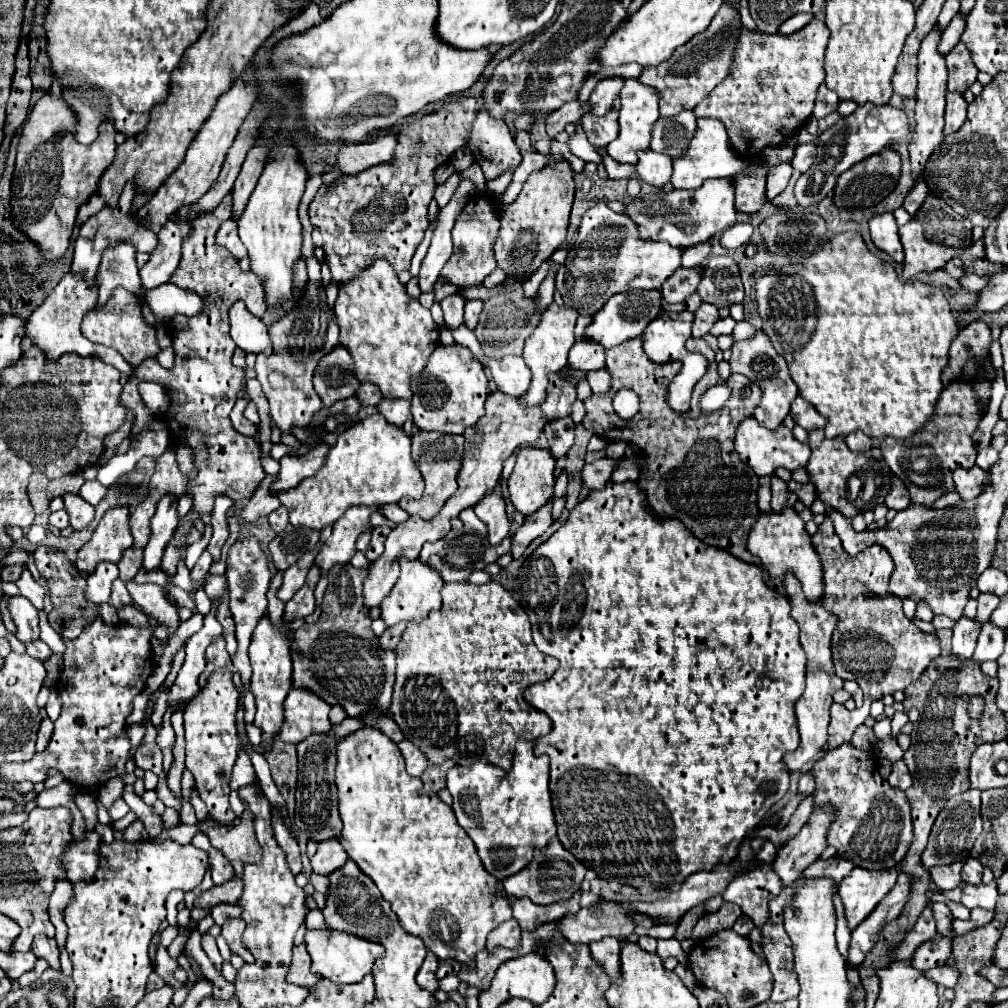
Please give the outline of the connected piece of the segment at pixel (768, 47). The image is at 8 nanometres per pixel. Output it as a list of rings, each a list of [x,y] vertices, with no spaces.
[[[813,20],[811,24],[801,28],[801,32],[785,36],[783,46],[781,46],[781,34],[749,32],[743,28],[739,42],[737,42],[731,74],[707,98],[703,98],[701,104],[695,106],[695,114],[721,120],[727,128],[733,150],[745,160],[759,156],[765,146],[779,146],[787,142],[793,136],[793,132],[801,128],[811,116],[817,86],[825,82],[823,64],[825,64],[827,42],[829,42],[829,28],[821,20]]]

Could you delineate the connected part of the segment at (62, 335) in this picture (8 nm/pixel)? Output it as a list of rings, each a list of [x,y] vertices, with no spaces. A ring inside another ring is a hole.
[[[65,274],[63,280],[55,286],[55,290],[47,296],[47,300],[27,318],[27,322],[23,326],[25,338],[29,338],[33,346],[37,346],[37,348],[41,348],[45,352],[47,362],[53,362],[53,360],[61,358],[67,352],[75,352],[79,356],[99,356],[103,362],[115,366],[125,376],[131,376],[133,366],[125,364],[123,356],[115,348],[99,346],[99,344],[87,340],[79,330],[81,320],[93,308],[95,302],[97,302],[97,296],[93,296],[93,286],[87,286],[85,280],[81,280],[81,276]]]

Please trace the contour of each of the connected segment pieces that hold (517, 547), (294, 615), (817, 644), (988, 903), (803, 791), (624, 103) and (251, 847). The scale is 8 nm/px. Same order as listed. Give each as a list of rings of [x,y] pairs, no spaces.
[[[549,500],[545,506],[541,506],[531,516],[525,516],[523,526],[513,536],[513,548],[511,548],[513,558],[519,558],[523,554],[523,550],[529,546],[529,542],[535,540],[537,536],[541,536],[551,526],[551,522],[553,522],[551,506],[553,506],[553,500]]]
[[[311,566],[309,574],[307,574],[307,580],[301,586],[301,590],[285,604],[285,612],[283,612],[283,622],[285,624],[297,622],[299,618],[305,618],[305,616],[309,616],[315,610],[313,590],[315,590],[317,580],[319,580],[319,568]]]
[[[793,576],[785,578],[785,590],[787,596],[791,596],[791,616],[797,620],[801,628],[801,646],[807,656],[807,688],[801,694],[801,698],[795,704],[797,712],[797,724],[801,734],[799,748],[785,756],[785,766],[789,772],[797,772],[803,766],[807,766],[827,744],[827,724],[829,724],[829,706],[833,704],[833,692],[843,688],[843,680],[835,674],[833,666],[833,652],[831,652],[831,636],[837,626],[835,614],[827,612],[822,605],[812,605],[803,595],[801,584]]]
[[[993,880],[991,884],[967,884],[963,888],[963,896],[961,896],[961,904],[967,906],[969,910],[973,908],[985,908],[985,910],[995,910],[995,902],[997,902],[997,882]]]
[[[807,772],[807,774],[803,774],[801,780],[799,780],[799,790],[797,790],[797,794],[801,794],[803,798],[807,798],[813,790],[815,790],[815,780],[813,780],[811,774]]]
[[[629,78],[629,80],[625,80],[625,86],[623,86],[619,98],[621,98],[621,110],[619,110],[621,132],[619,132],[617,140],[613,140],[607,146],[607,154],[621,164],[625,164],[625,162],[635,164],[637,162],[637,152],[649,150],[651,130],[653,130],[655,122],[659,120],[659,90],[639,82],[637,78]]]
[[[249,810],[243,812],[241,822],[235,826],[211,826],[205,830],[213,848],[223,852],[229,862],[255,864],[261,862],[263,848],[255,838],[253,814]]]

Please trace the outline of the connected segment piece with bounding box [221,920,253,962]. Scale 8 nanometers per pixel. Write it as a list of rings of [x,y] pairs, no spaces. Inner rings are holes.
[[[227,920],[221,928],[221,936],[227,940],[229,948],[233,954],[239,954],[245,962],[253,962],[253,956],[251,952],[245,950],[243,942],[241,942],[241,936],[243,936],[243,930],[245,930],[246,923],[243,920]]]

